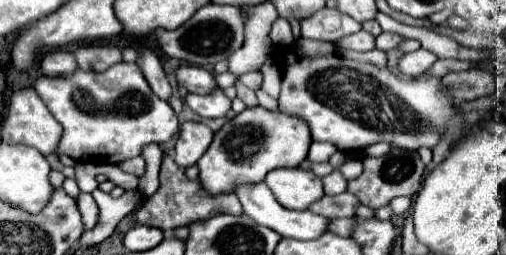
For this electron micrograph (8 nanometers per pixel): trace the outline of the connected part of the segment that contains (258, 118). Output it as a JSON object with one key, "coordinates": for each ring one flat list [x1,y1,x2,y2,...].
{"coordinates":[[261,105,247,107,215,133,209,149,197,161,199,179,211,195,233,191,239,183,259,183,277,167,297,167,307,157,311,143,311,131,305,119,279,109,267,111]]}

